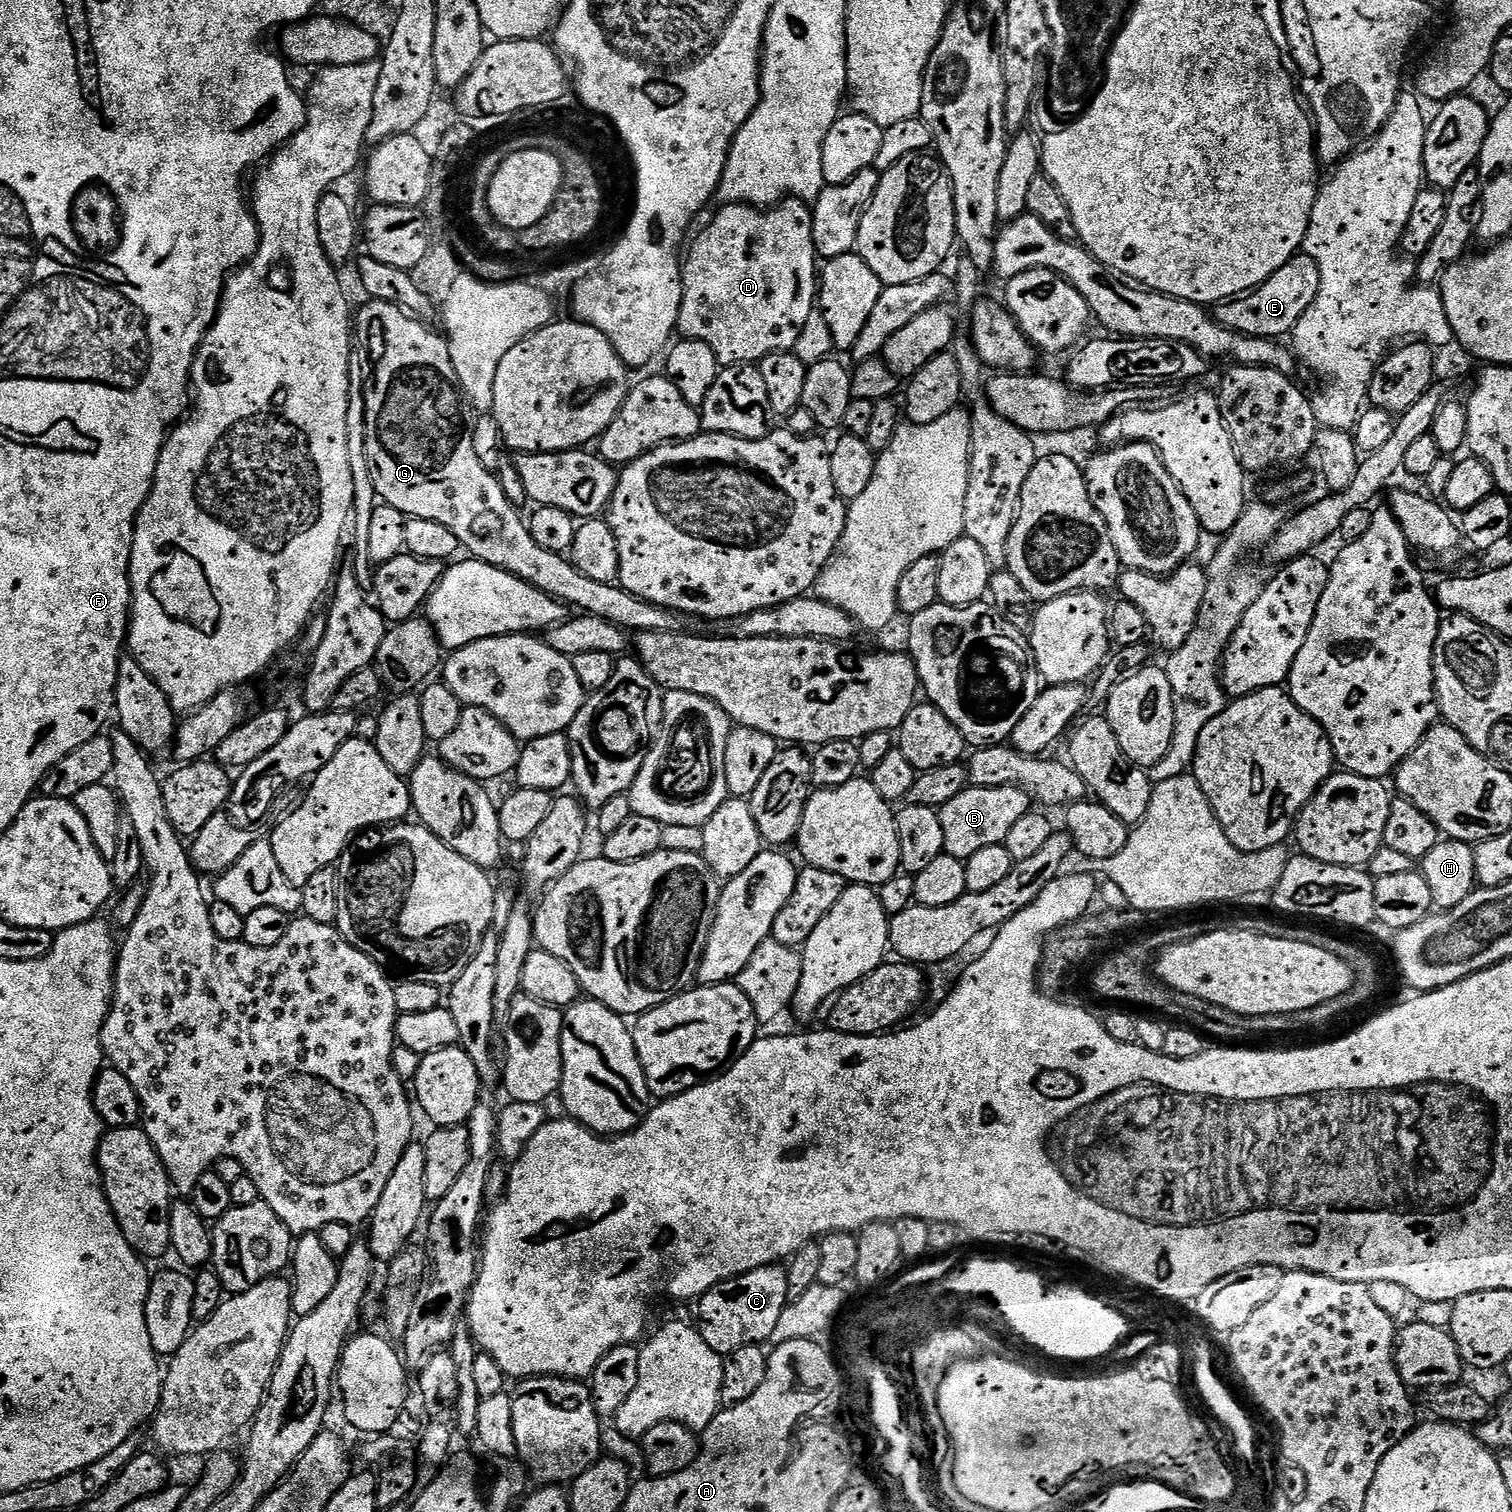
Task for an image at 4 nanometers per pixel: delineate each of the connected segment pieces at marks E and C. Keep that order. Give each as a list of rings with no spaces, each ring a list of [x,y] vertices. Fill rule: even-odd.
[[[1297,254],[1286,262],[1286,266],[1282,266],[1282,270],[1270,274],[1270,278],[1266,278],[1266,282],[1262,282],[1262,286],[1253,292],[1245,292],[1233,300],[1215,305],[1214,315],[1219,324],[1243,336],[1257,336],[1263,340],[1284,338],[1292,333],[1294,326],[1298,326],[1298,318],[1310,310],[1310,302],[1318,298],[1319,285],[1318,262],[1309,256]]]
[[[767,1264],[758,1270],[750,1270],[745,1276],[733,1276],[731,1280],[724,1280],[715,1284],[704,1296],[701,1296],[695,1305],[696,1312],[700,1315],[698,1327],[706,1346],[714,1350],[720,1356],[728,1356],[738,1346],[750,1346],[751,1344],[763,1345],[776,1332],[776,1327],[781,1327],[786,1316],[786,1309],[790,1303],[788,1295],[788,1270],[780,1264]]]

